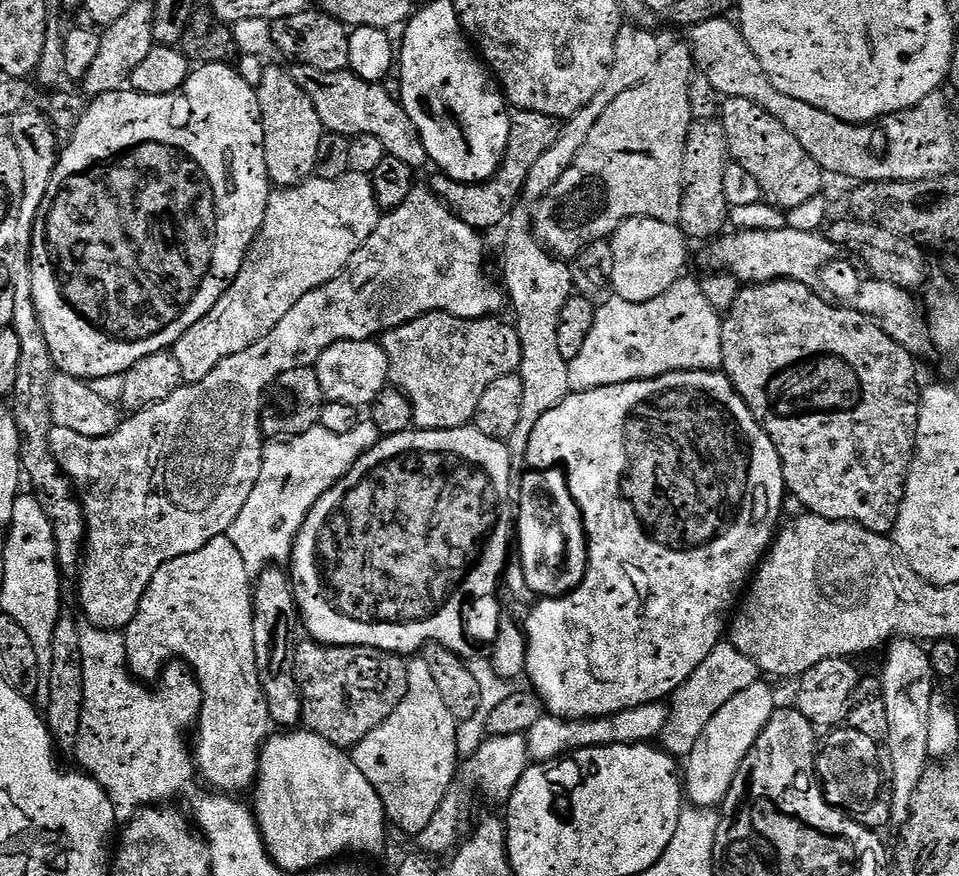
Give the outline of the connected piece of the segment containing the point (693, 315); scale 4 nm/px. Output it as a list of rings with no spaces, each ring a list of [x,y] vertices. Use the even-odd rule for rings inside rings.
[[[681,278],[650,302],[611,298],[597,307],[594,326],[578,354],[568,362],[570,389],[585,392],[674,371],[713,371],[723,365],[721,313],[706,302],[699,283]]]

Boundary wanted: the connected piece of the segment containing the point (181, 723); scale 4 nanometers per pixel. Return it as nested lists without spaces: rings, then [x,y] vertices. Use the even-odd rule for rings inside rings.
[[[85,627],[80,633],[82,638],[82,670],[84,671],[84,705],[82,706],[82,722],[80,723],[80,733],[76,743],[75,759],[80,759],[82,767],[88,771],[87,775],[93,780],[97,780],[106,790],[110,802],[116,807],[117,817],[131,818],[137,812],[151,808],[153,806],[163,805],[165,802],[172,802],[175,796],[180,796],[192,784],[192,779],[197,779],[198,769],[194,763],[193,753],[190,751],[190,744],[184,741],[184,732],[191,733],[195,729],[196,722],[200,718],[202,710],[202,690],[198,686],[195,674],[192,669],[183,662],[173,662],[164,667],[162,675],[159,677],[158,685],[160,689],[157,692],[151,692],[151,687],[145,686],[141,681],[135,679],[128,670],[128,659],[126,658],[126,642],[119,631],[108,632],[105,628]]]

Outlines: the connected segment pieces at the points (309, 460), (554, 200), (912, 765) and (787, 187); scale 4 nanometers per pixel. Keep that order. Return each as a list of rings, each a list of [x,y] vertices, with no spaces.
[[[362,420],[350,434],[330,434],[330,430],[319,426],[306,430],[306,434],[298,434],[291,438],[280,438],[269,443],[264,450],[262,468],[258,474],[258,482],[254,482],[254,490],[250,498],[246,498],[246,506],[238,518],[230,526],[226,535],[238,546],[238,554],[242,554],[242,562],[246,562],[249,577],[255,578],[269,566],[284,566],[292,559],[292,546],[296,543],[296,535],[308,517],[312,507],[343,478],[358,462],[364,452],[368,452],[381,439],[379,430],[370,420]]]
[[[680,42],[672,49],[661,51],[658,66],[650,73],[646,82],[638,82],[634,90],[618,94],[610,102],[606,114],[598,118],[590,138],[578,150],[572,166],[554,182],[554,186],[535,205],[534,231],[537,240],[554,256],[568,262],[583,248],[599,240],[608,240],[618,231],[622,222],[630,218],[645,216],[658,222],[680,223],[684,179],[682,178],[682,158],[686,150],[686,138],[694,119],[691,114],[690,88],[694,77],[692,50],[687,43]]]
[[[896,638],[887,645],[884,656],[884,669],[878,672],[882,682],[882,698],[886,702],[886,722],[888,739],[886,741],[886,760],[890,765],[892,781],[892,819],[893,825],[906,822],[910,812],[910,802],[922,774],[928,769],[930,757],[930,702],[934,691],[934,675],[931,668],[929,649],[921,641]]]
[[[727,98],[718,119],[726,130],[729,157],[740,164],[742,170],[758,178],[761,193],[777,208],[794,209],[821,195],[824,169],[806,154],[806,150],[802,150],[798,138],[794,138],[778,118],[770,118],[762,106],[754,106],[754,102],[746,98]]]

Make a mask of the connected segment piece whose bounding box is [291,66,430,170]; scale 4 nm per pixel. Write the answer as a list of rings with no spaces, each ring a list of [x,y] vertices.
[[[299,66],[291,69],[294,82],[310,98],[318,118],[329,132],[337,132],[349,138],[356,136],[373,136],[384,147],[387,155],[406,162],[414,170],[429,167],[426,146],[422,146],[422,138],[410,122],[406,110],[395,95],[384,89],[383,83],[371,84],[358,78],[351,70],[343,72],[316,72],[313,68]]]

